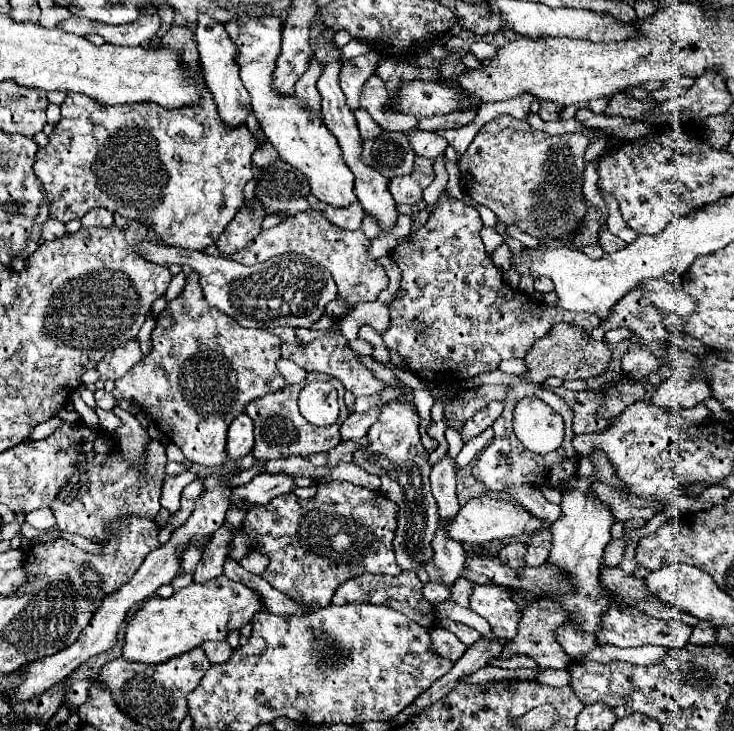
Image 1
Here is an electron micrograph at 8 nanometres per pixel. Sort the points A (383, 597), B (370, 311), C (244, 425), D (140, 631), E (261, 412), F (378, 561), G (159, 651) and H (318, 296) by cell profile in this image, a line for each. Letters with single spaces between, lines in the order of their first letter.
A
B
C
D G
E
F
H

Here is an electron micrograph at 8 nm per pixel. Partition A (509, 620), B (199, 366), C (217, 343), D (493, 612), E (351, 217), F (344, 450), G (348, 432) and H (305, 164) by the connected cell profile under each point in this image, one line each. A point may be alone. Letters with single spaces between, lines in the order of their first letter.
A D
B C
E
F
G
H

